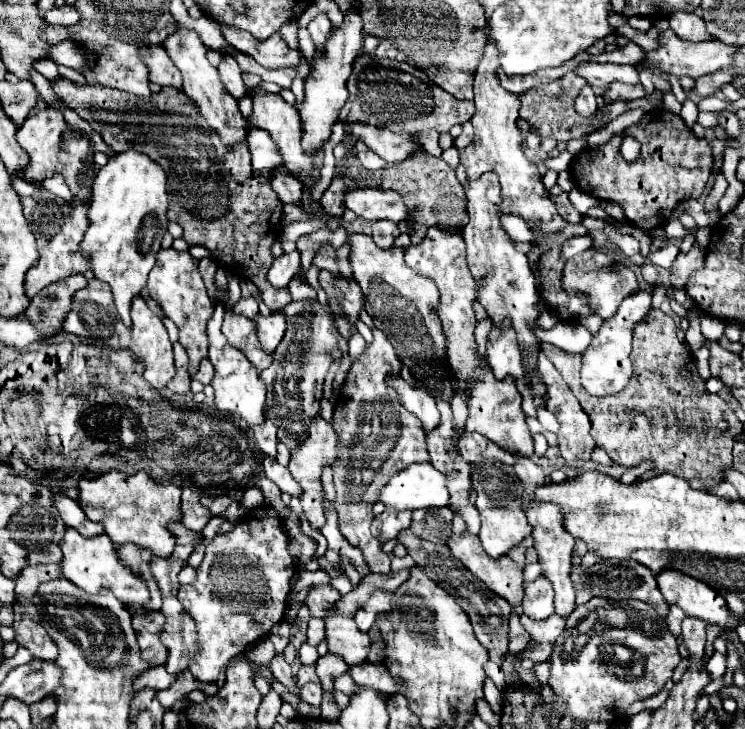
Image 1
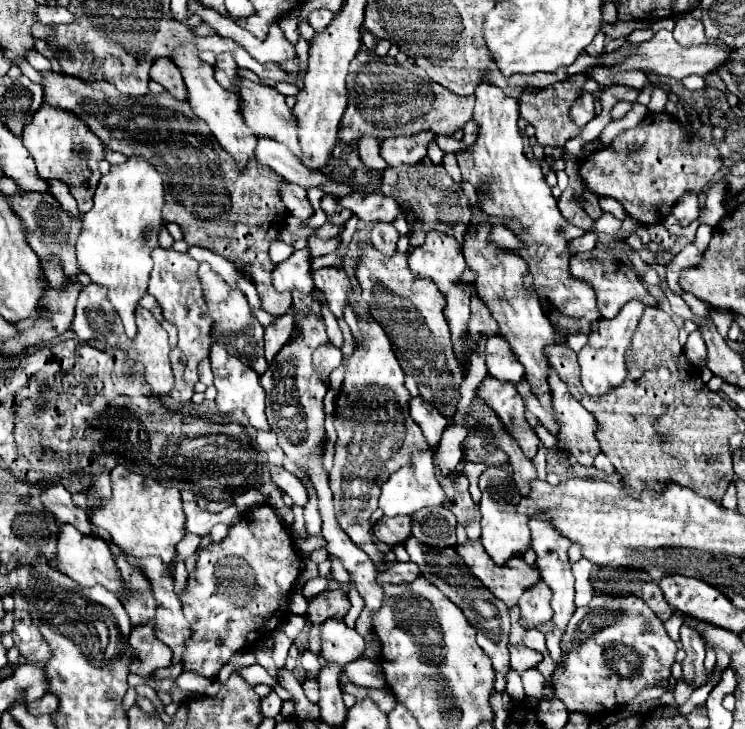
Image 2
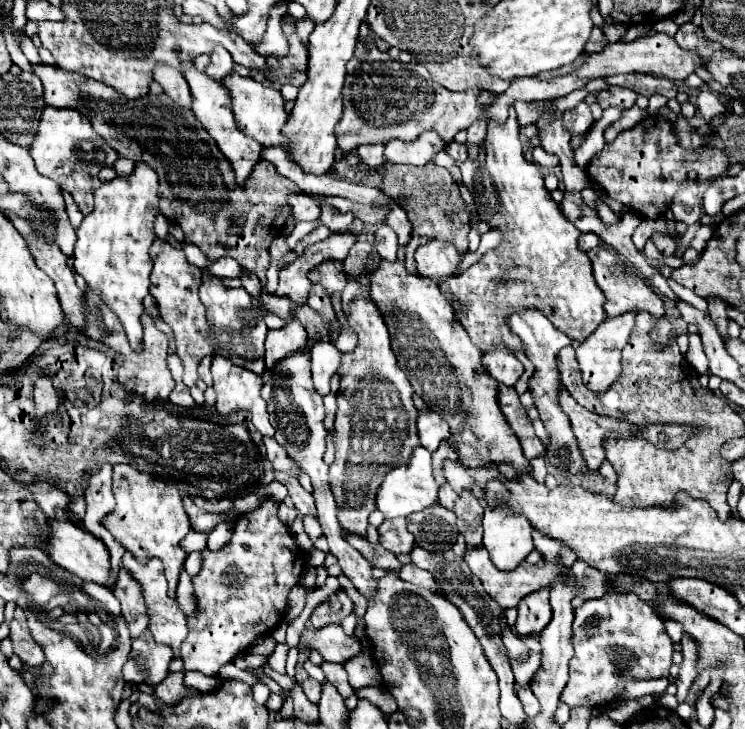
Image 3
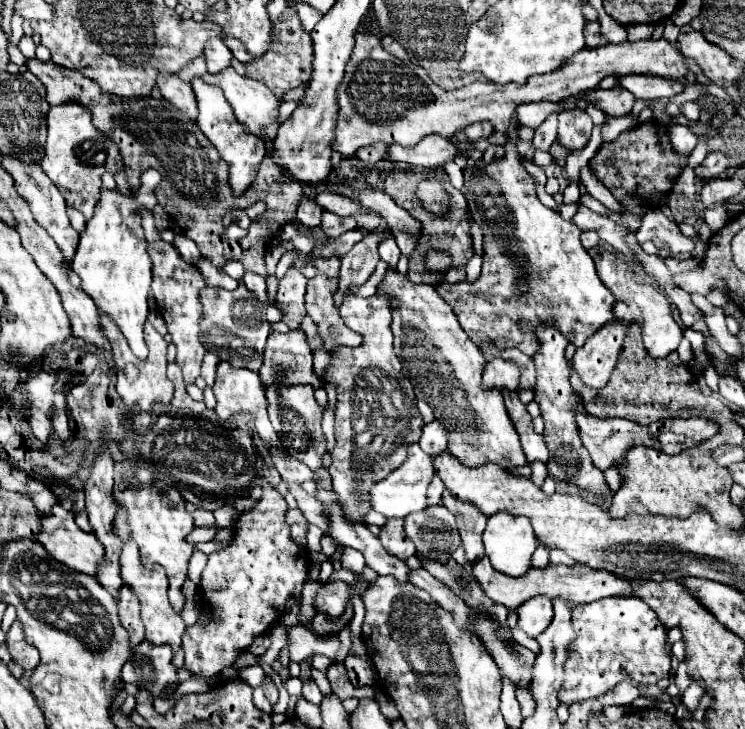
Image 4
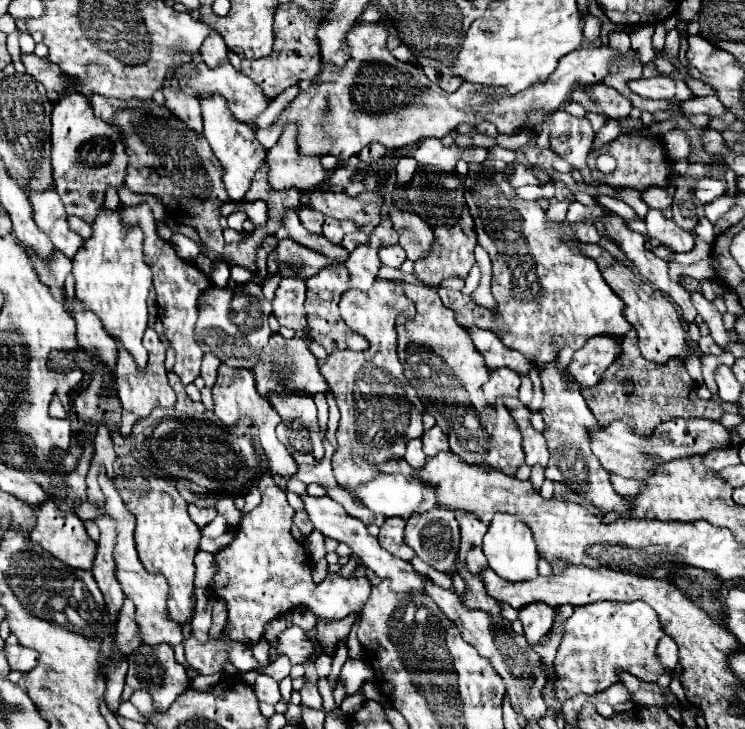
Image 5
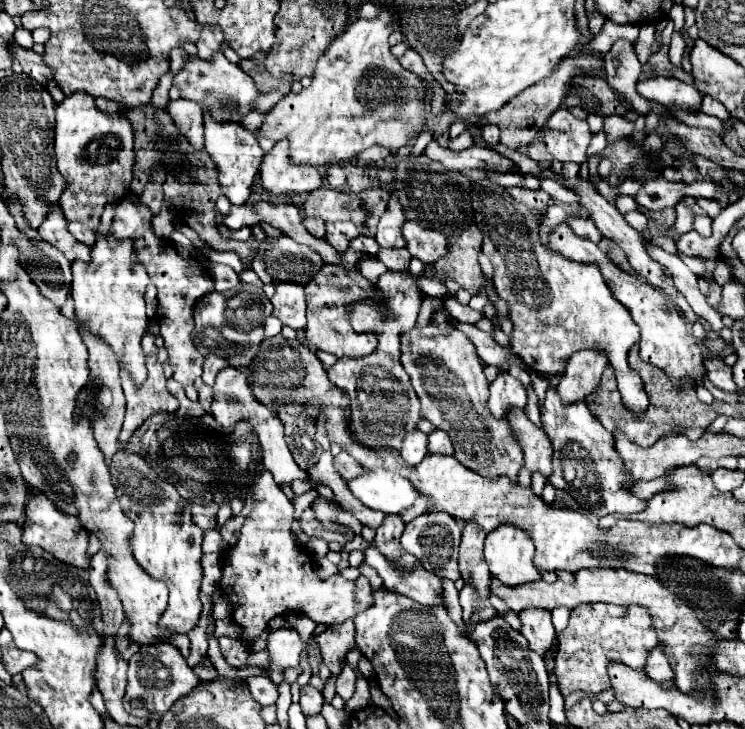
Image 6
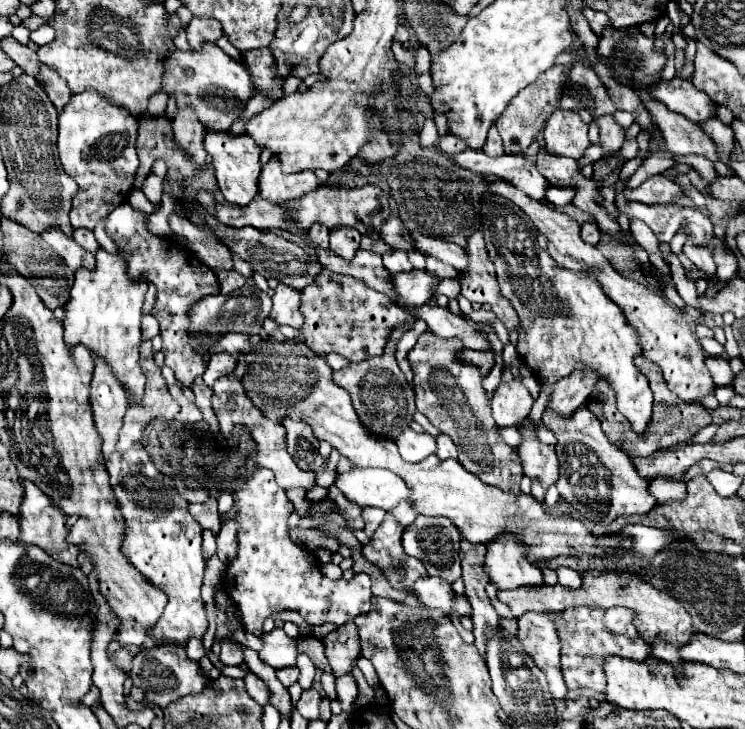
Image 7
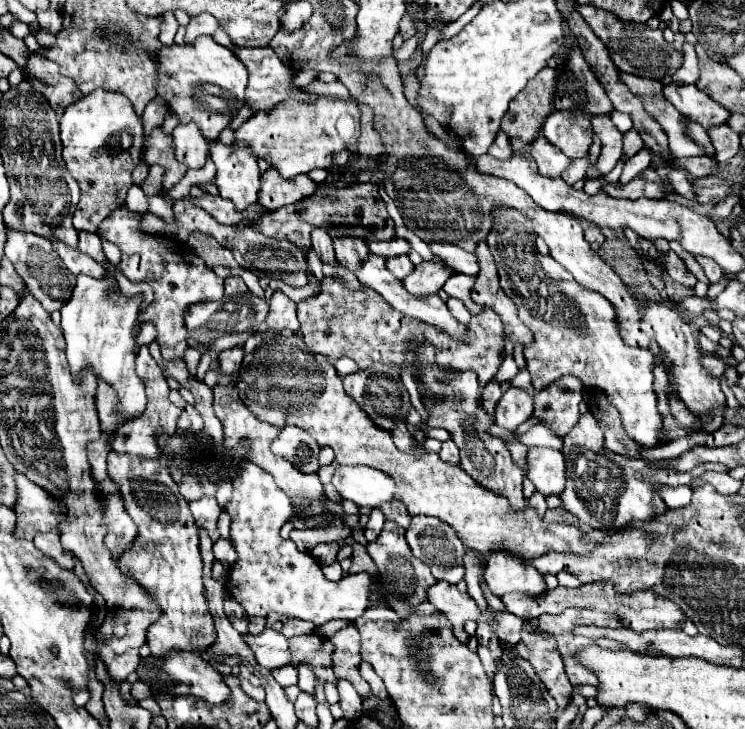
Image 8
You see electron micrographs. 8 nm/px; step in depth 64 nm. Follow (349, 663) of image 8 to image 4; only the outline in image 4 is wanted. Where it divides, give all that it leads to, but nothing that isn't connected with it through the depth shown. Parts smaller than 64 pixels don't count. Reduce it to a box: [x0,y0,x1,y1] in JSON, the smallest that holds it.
[312,604,352,636]

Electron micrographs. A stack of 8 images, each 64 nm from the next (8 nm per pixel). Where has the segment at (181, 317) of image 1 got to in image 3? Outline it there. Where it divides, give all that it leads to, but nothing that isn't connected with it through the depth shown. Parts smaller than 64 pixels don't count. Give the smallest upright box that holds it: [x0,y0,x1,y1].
[150,240,214,388]

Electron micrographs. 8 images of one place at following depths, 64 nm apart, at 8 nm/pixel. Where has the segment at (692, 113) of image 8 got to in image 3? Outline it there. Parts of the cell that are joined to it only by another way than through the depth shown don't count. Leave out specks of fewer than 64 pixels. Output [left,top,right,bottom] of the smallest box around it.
[604,74,676,98]

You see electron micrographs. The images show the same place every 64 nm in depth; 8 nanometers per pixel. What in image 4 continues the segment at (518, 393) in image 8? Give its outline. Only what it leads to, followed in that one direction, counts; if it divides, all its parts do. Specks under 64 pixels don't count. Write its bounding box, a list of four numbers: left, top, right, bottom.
[482,358,520,390]

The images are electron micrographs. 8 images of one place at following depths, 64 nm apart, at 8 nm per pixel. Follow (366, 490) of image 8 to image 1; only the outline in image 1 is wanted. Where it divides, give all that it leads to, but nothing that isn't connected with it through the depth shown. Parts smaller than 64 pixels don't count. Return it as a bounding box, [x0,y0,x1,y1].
[382,462,450,510]

